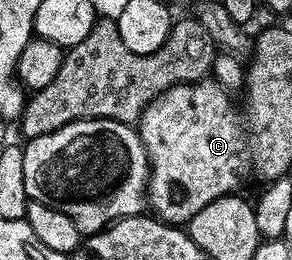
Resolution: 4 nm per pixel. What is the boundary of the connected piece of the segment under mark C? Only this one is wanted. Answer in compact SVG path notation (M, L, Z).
M208 78L193 84L178 84L163 92L144 110L137 121L139 137L151 161L151 176L147 179L147 204L150 211L165 224L186 226L193 214L209 202L230 196L243 180L247 168L247 144L239 129L239 120L231 109L228 89Z

